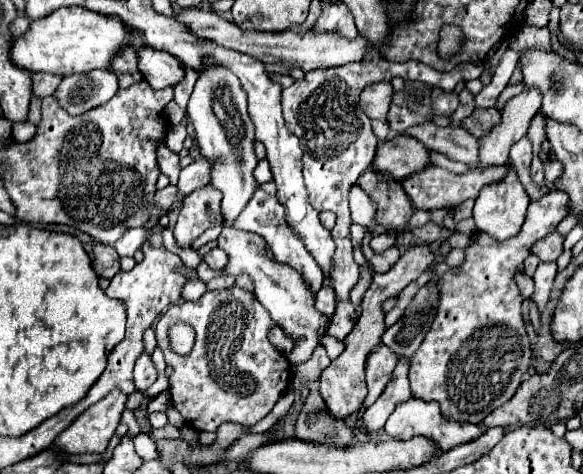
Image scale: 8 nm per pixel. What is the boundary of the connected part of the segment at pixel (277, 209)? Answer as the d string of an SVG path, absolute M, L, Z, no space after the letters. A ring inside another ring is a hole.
M257 190L255 196L251 198L251 202L247 204L247 208L243 210L243 214L239 216L239 220L235 220L235 228L241 230L249 230L249 232L257 232L261 234L267 244L273 250L273 256L277 260L285 260L287 264L291 264L297 272L303 272L303 276L307 276L307 280L311 280L311 288L315 288L315 292L321 288L323 282L323 272L319 268L319 264L315 264L315 258L309 254L309 250L305 248L303 240L297 236L297 232L289 226L289 222L285 220L285 212L283 212L283 204L279 204L279 200L275 196L265 194L263 190Z

